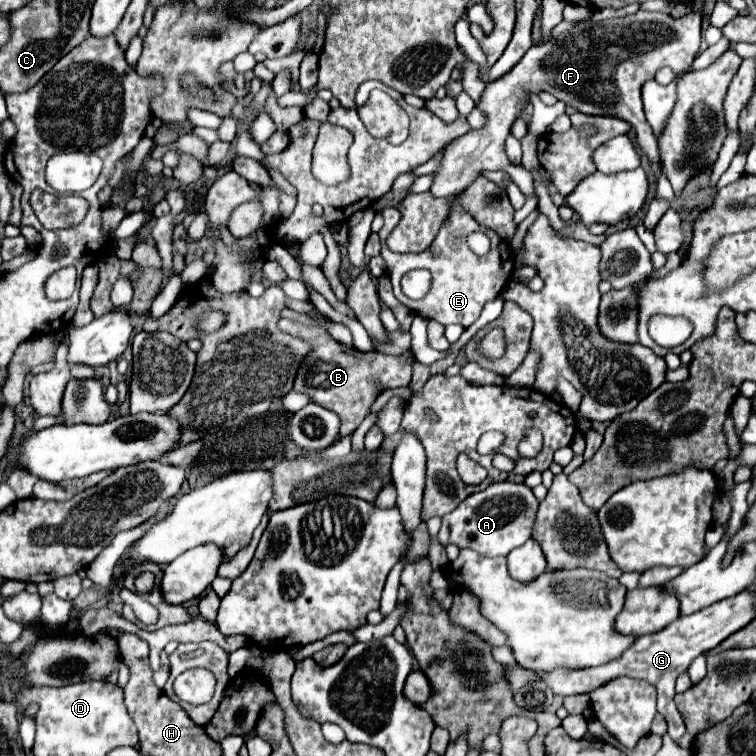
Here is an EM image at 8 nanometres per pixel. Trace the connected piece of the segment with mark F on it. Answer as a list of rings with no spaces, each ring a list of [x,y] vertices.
[[[698,8],[698,10],[686,14],[684,18],[678,18],[678,20],[672,18],[670,14],[640,10],[632,16],[610,18],[610,20],[602,20],[602,22],[590,22],[590,24],[582,22],[582,24],[570,28],[568,32],[556,36],[556,38],[534,44],[524,54],[524,58],[512,68],[510,74],[504,74],[504,78],[498,78],[496,82],[486,84],[486,90],[484,90],[484,94],[478,102],[478,108],[486,114],[486,124],[480,130],[470,130],[462,138],[456,138],[446,148],[442,164],[436,170],[436,180],[432,184],[432,194],[452,196],[458,190],[464,190],[464,186],[468,186],[468,182],[472,182],[472,178],[476,178],[480,170],[504,170],[506,174],[510,174],[510,178],[518,184],[518,187],[526,196],[536,196],[532,174],[526,168],[516,168],[514,164],[510,164],[510,160],[504,154],[504,140],[510,134],[510,128],[516,122],[516,118],[530,104],[530,96],[540,94],[540,92],[550,92],[552,96],[556,96],[558,100],[564,100],[568,106],[572,106],[574,110],[578,110],[582,114],[614,116],[614,118],[620,118],[620,120],[628,122],[636,130],[638,146],[644,150],[648,160],[652,164],[656,164],[660,160],[658,158],[658,142],[656,142],[656,136],[654,136],[650,124],[646,122],[640,90],[642,90],[642,84],[652,80],[654,74],[664,66],[670,66],[678,74],[688,72],[692,68],[692,62],[694,62],[694,58],[698,54],[698,48],[700,48],[702,16],[704,16],[704,8]]]

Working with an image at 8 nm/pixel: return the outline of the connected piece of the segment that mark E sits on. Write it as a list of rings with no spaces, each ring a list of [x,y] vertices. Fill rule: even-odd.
[[[458,204],[452,206],[452,214],[448,216],[448,222],[444,222],[444,226],[440,228],[434,244],[426,252],[420,252],[420,254],[394,254],[394,252],[390,252],[388,246],[386,246],[386,238],[392,232],[392,228],[398,224],[401,214],[397,208],[385,208],[382,211],[382,216],[384,225],[380,230],[380,242],[382,242],[380,256],[386,262],[388,276],[390,276],[392,286],[394,286],[394,296],[402,304],[406,304],[412,312],[416,312],[416,314],[420,314],[428,320],[436,320],[444,326],[462,324],[464,328],[468,328],[470,324],[474,324],[478,320],[484,304],[498,298],[502,288],[510,280],[510,274],[514,270],[514,254],[510,254],[508,244],[496,232],[492,232],[488,228],[482,228],[470,214],[464,214]],[[474,230],[484,230],[488,234],[490,242],[492,242],[490,252],[484,254],[484,256],[476,256],[466,244],[466,236]],[[414,268],[426,268],[432,274],[430,290],[422,300],[410,300],[400,290],[402,276],[406,272],[414,270]]]

